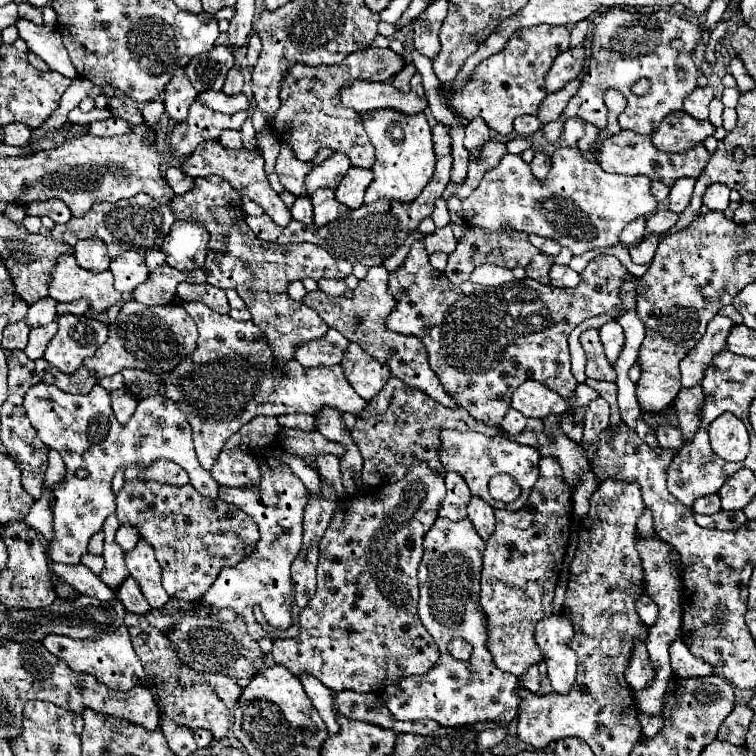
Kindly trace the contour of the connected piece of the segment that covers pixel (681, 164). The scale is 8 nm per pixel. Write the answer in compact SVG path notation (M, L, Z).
M622 130L618 136L612 136L600 144L598 150L598 162L606 172L616 172L616 174L642 174L650 180L660 180L666 186L672 186L678 178L698 178L710 158L710 152L704 144L698 144L690 150L682 152L662 152L652 144L650 136L638 136L632 130Z

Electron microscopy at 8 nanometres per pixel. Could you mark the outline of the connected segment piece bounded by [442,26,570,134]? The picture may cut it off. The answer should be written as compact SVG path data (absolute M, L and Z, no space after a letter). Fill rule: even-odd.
M534 26L534 28L522 28L512 34L506 48L490 58L486 58L482 64L478 64L478 70L474 72L474 78L470 80L470 86L462 90L462 94L456 94L448 100L446 86L442 84L442 96L446 98L446 104L456 112L462 114L466 122L470 122L476 116L482 116L486 124L496 130L498 134L510 134L512 122L516 116L522 114L536 114L540 102L546 96L544 78L554 62L554 58L570 48L570 32L566 26Z

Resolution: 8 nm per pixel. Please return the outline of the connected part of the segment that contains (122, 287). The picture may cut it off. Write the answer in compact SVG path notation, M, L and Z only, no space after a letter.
M124 252L122 256L114 258L110 270L114 274L114 288L118 292L132 292L150 274L144 264L144 256L138 252Z

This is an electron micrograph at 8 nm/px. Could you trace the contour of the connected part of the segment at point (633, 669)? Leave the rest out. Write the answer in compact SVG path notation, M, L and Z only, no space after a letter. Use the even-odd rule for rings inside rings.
M638 642L638 646L634 646L634 654L632 654L630 666L626 670L626 680L632 686L632 690L636 690L636 692L644 690L654 680L654 666L652 666L650 656L642 642Z

